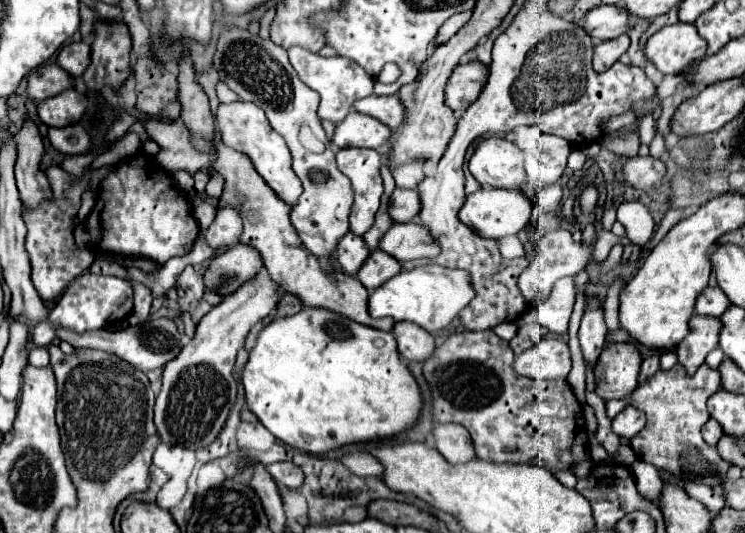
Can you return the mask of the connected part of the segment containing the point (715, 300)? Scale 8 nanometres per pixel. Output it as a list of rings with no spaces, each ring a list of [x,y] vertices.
[[[707,286],[697,302],[695,302],[695,314],[697,316],[713,316],[713,318],[719,318],[719,314],[725,312],[725,308],[729,306],[729,298],[725,298],[723,290],[721,288],[713,288],[713,286]]]

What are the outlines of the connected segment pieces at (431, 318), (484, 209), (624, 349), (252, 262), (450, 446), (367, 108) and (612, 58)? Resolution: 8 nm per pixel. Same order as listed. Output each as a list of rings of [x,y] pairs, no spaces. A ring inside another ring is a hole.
[[[439,264],[417,266],[413,270],[401,270],[397,276],[381,284],[369,296],[369,314],[373,318],[389,316],[393,320],[409,320],[435,334],[449,326],[449,322],[465,308],[473,298],[473,288],[469,286],[469,274],[463,270],[451,270]]]
[[[479,188],[477,192],[467,196],[463,210],[459,212],[461,222],[465,222],[475,234],[481,238],[499,240],[503,236],[519,234],[531,220],[533,204],[521,190],[507,190],[507,188]]]
[[[633,342],[607,344],[593,368],[597,396],[605,402],[613,398],[627,398],[637,388],[639,368],[641,356]]]
[[[237,244],[209,262],[203,282],[207,290],[217,292],[219,296],[229,296],[249,278],[257,276],[261,268],[261,256],[251,246]]]
[[[437,424],[433,428],[433,440],[435,448],[451,464],[461,464],[467,462],[469,458],[475,458],[469,432],[459,424]]]
[[[367,96],[361,98],[353,104],[353,110],[359,114],[367,114],[377,118],[379,122],[383,122],[385,126],[389,126],[391,130],[401,126],[401,118],[403,118],[403,106],[399,104],[397,96]]]
[[[619,36],[613,40],[599,42],[595,46],[595,52],[593,52],[595,72],[605,72],[607,68],[611,68],[619,60],[619,56],[623,52],[627,52],[627,48],[629,48],[629,36]]]

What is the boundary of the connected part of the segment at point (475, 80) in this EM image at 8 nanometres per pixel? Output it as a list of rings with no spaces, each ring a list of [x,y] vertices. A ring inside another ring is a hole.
[[[481,62],[459,64],[445,86],[445,106],[449,106],[453,112],[465,110],[481,92],[487,74],[489,70]]]

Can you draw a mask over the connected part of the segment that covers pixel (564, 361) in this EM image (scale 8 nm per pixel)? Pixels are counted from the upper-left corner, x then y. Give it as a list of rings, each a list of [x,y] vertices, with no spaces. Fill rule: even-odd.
[[[541,338],[533,348],[515,358],[515,370],[535,380],[567,378],[571,370],[569,346],[559,338]]]

